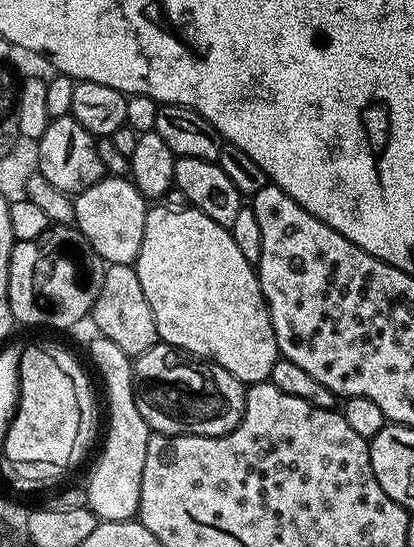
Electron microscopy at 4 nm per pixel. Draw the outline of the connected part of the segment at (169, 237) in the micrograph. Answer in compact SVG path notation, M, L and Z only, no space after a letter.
M163 205L149 206L142 237L142 249L134 264L142 293L150 301L159 342L168 343L193 357L217 363L245 385L262 383L272 378L278 358L276 338L264 294L260 288L257 268L242 257L234 245L231 230L218 221L210 221L206 213L188 206L175 211Z

